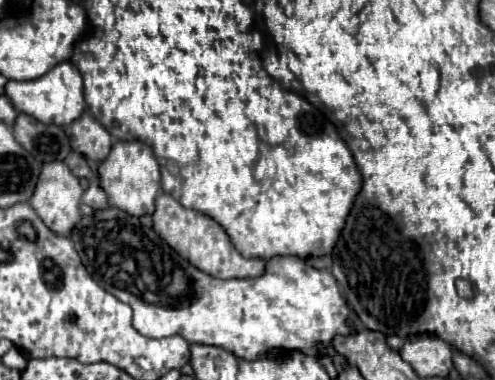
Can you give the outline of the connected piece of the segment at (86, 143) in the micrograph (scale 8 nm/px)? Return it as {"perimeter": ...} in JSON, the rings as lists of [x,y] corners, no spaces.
{"perimeter":[[[84,111],[80,119],[64,127],[64,131],[72,143],[72,149],[88,159],[102,161],[110,153],[112,147],[110,133],[88,111]]]}

